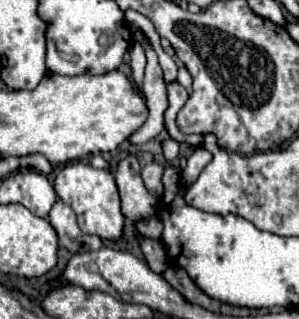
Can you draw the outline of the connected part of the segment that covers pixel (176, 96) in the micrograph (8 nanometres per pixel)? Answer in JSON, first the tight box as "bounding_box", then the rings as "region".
{"bounding_box":[165,81,203,147],"region":[[[173,81],[173,83],[167,83],[167,109],[165,109],[165,129],[169,131],[171,139],[175,139],[177,143],[187,143],[191,147],[199,147],[203,145],[203,135],[185,135],[179,131],[177,123],[175,123],[175,117],[179,113],[179,109],[185,105],[189,93],[183,85],[179,85],[179,81]]]}

